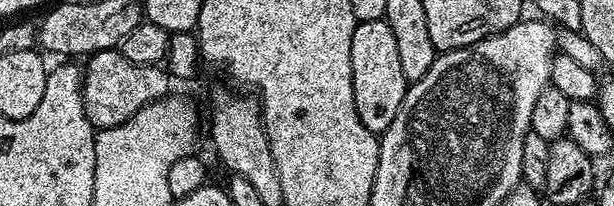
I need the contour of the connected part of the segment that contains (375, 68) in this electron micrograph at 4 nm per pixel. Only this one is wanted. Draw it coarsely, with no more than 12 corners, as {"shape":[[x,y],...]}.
{"shape":[[393,27],[353,31],[353,99],[365,127],[382,135],[409,82]]}

